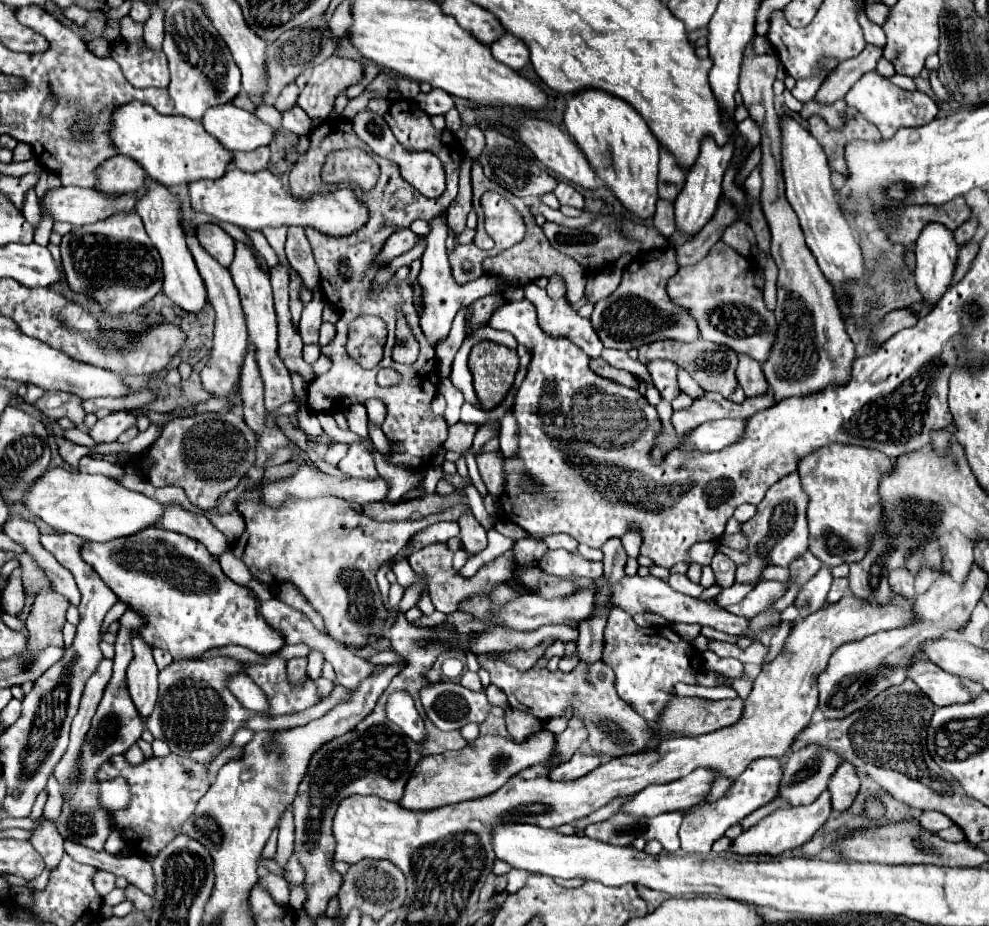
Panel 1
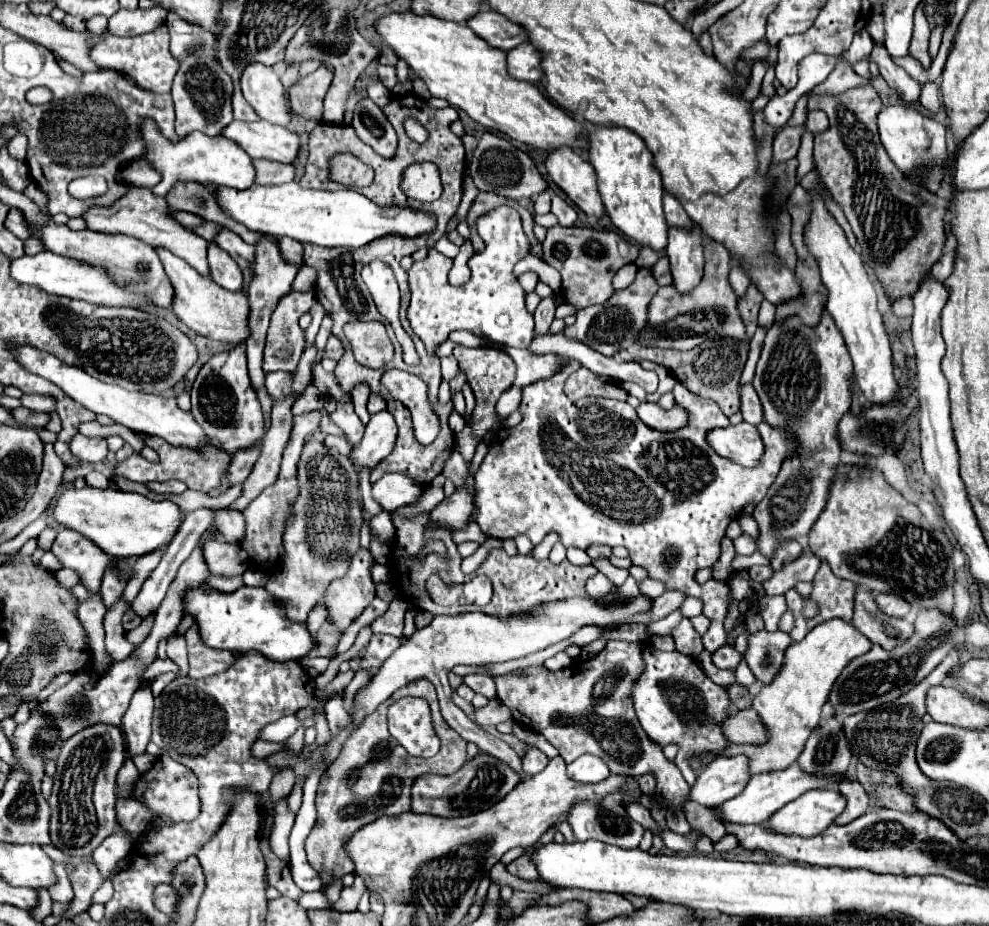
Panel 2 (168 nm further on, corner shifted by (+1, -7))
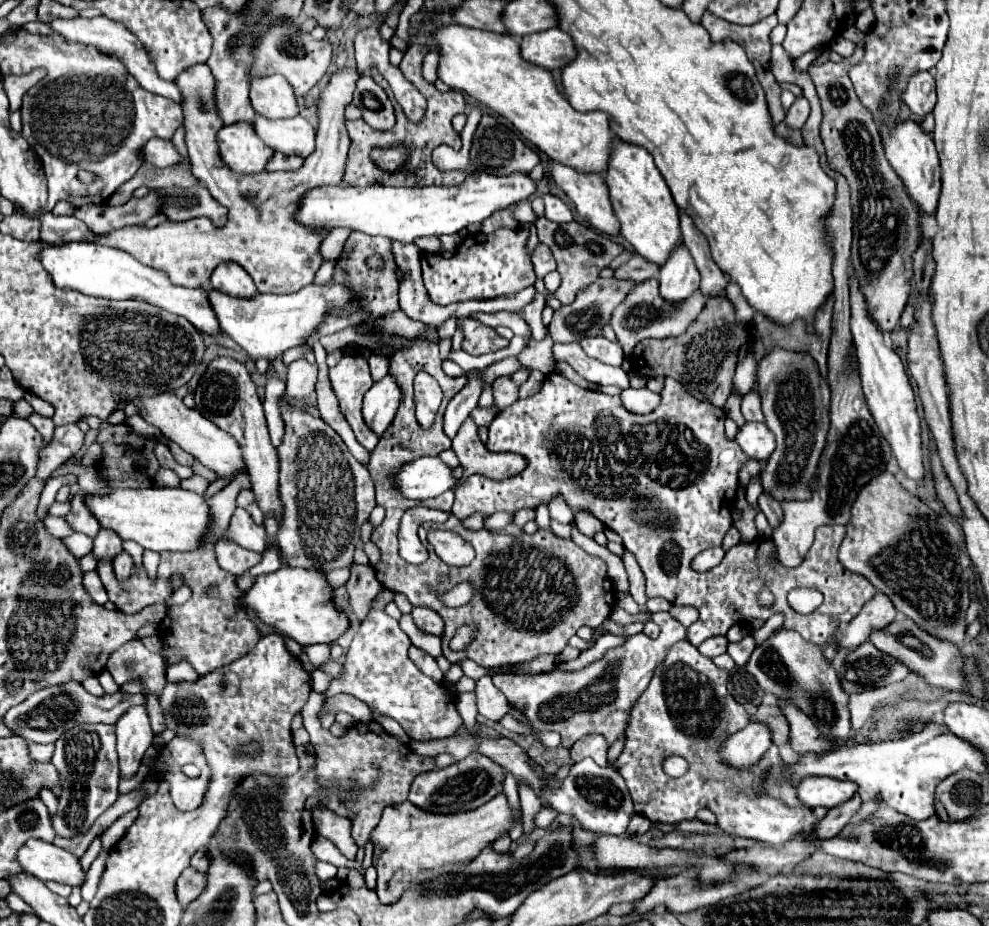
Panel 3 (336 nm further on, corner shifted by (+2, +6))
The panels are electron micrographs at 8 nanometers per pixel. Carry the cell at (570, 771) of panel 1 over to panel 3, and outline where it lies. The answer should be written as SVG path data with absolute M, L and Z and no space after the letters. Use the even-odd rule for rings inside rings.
M584 735L578 743L572 745L570 759L578 763L586 757L592 757L600 767L606 767L608 765L606 751L608 751L608 741L602 735Z

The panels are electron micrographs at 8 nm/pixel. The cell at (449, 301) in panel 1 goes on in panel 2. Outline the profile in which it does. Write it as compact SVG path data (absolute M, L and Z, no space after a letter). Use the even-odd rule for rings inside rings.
M457 330L449 334L449 340L461 346L491 346L492 341L485 337L475 336L467 330Z

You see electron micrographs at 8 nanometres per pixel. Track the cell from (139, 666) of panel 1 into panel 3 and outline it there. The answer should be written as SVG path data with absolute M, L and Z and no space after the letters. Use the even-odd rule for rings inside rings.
M130 707L116 723L116 749L120 779L132 779L138 773L142 757L152 743L152 729L144 707Z

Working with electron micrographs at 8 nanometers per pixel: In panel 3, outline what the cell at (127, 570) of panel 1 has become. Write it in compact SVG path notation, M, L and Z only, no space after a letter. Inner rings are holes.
M282 567L276 573L258 577L254 587L244 595L244 605L246 603L262 623L276 627L278 633L292 637L300 645L332 645L350 627L350 617L334 603L332 587L328 585L326 575L318 573L318 569Z

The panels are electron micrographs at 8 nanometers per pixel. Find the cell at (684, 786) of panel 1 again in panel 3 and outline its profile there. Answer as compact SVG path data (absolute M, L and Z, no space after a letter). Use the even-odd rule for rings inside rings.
M750 721L742 731L726 739L720 753L728 765L750 767L758 763L758 759L768 751L770 745L772 745L772 733L768 725Z

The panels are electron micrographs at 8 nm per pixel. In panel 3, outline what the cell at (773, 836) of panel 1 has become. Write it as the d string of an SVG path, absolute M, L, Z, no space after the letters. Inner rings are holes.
M804 777L798 783L798 799L808 807L836 807L852 799L858 791L854 781L840 781L832 777Z

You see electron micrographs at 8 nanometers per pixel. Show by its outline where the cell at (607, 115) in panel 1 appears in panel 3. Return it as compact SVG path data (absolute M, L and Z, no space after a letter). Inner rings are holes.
M624 141L614 143L606 183L614 213L622 225L622 237L634 247L636 255L662 267L670 253L682 245L680 211L674 205L670 189L664 177L658 173L650 153L646 153L646 149L638 149L638 145L624 145Z

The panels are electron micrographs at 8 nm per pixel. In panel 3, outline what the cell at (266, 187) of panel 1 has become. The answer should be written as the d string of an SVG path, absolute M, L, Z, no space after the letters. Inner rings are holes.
M470 173L460 185L430 185L430 187L348 187L326 185L312 189L302 199L296 215L298 223L322 229L350 227L366 235L382 235L402 243L412 243L416 237L458 233L472 223L482 223L492 213L508 209L536 193L536 181L528 173L510 173L496 177L490 173Z

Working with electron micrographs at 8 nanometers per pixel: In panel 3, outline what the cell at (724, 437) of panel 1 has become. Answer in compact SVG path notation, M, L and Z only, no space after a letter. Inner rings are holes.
M746 423L738 431L734 441L742 447L742 451L750 459L756 459L756 461L768 461L776 449L774 435L766 427L766 423Z

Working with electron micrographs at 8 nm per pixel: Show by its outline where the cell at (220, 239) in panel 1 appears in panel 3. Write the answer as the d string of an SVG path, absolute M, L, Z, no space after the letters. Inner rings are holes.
M222 263L212 273L212 287L216 291L222 291L232 297L240 299L252 299L258 295L258 289L254 281L250 281L250 275L234 263Z

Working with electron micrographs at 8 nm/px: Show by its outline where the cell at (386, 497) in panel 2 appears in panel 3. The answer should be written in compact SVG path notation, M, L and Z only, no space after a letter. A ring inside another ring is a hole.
M418 457L416 461L406 463L394 475L394 481L410 499L430 499L456 485L452 469L440 457Z

